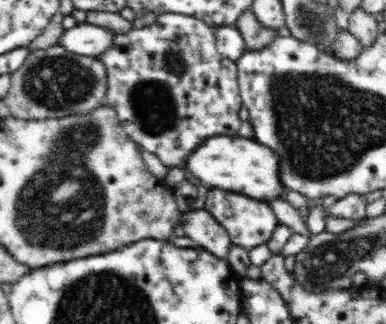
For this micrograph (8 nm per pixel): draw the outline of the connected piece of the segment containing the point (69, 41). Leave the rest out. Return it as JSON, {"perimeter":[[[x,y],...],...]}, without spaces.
{"perimeter":[[[85,21],[69,31],[64,31],[57,44],[75,55],[97,57],[112,46],[114,37],[114,31]]]}

